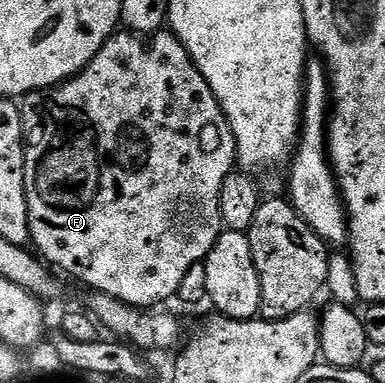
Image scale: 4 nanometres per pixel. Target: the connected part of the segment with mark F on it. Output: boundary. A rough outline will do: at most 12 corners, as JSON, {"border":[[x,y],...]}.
{"border":[[171,31],[25,93],[31,244],[137,309],[222,232],[236,140]]}

